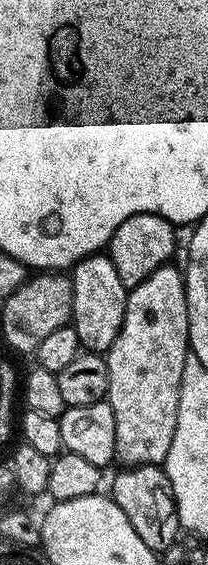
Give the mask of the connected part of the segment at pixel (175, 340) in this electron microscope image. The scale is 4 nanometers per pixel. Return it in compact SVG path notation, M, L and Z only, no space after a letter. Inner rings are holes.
M167 262L151 276L144 278L135 288L129 289L126 298L124 322L118 331L118 337L112 342L110 351L105 353L106 365L110 373L109 401L115 405L116 411L116 450L114 455L119 465L135 468L141 464L161 465L168 454L168 446L172 446L172 436L164 436L164 432L152 432L152 422L156 418L156 398L162 396L162 390L174 386L172 374L174 366L184 366L190 343L190 327L188 326L188 306L186 305L186 282L181 267L173 268ZM154 318L168 318L168 342L172 342L168 362L160 362L160 370L154 378L154 372L148 368L148 358L140 358L142 342L152 338L150 326Z

